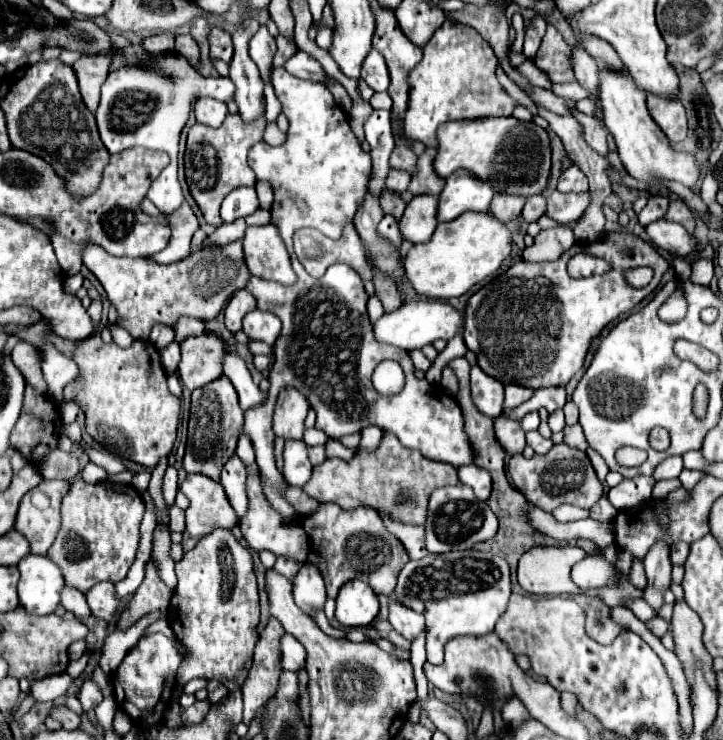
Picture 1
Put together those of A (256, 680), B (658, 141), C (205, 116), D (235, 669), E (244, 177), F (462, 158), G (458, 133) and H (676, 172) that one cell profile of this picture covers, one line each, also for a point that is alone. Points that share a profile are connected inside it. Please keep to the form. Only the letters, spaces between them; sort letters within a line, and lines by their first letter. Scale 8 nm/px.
A
B H
C
D
E
F G

